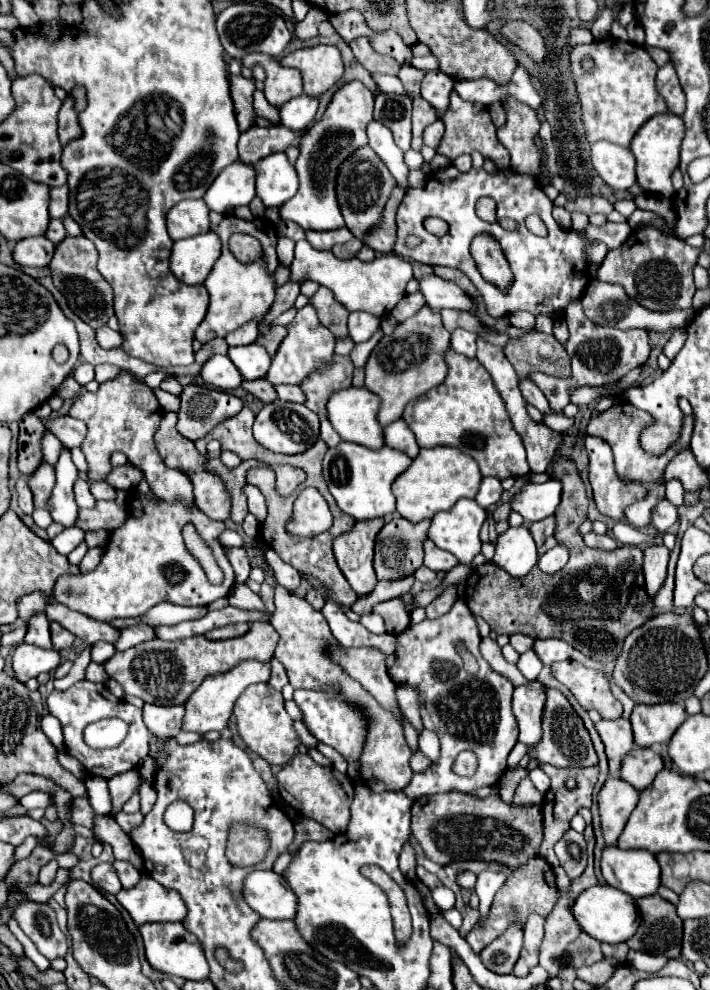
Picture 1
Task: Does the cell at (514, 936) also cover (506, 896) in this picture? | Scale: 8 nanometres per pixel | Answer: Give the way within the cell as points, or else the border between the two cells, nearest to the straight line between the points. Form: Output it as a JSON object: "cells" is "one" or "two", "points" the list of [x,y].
{"cells":"two","points":[[480,955],[480,952],[490,942],[499,938],[513,921],[517,921],[523,926]]}

